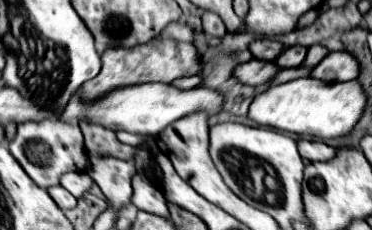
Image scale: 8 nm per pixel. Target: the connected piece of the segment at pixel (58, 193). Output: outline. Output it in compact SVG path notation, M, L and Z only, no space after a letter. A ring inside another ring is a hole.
M53 185L53 187L49 187L47 191L49 191L49 195L53 197L53 201L55 201L63 211L77 205L77 199L75 199L67 189L63 189L63 187L59 187L59 185Z

